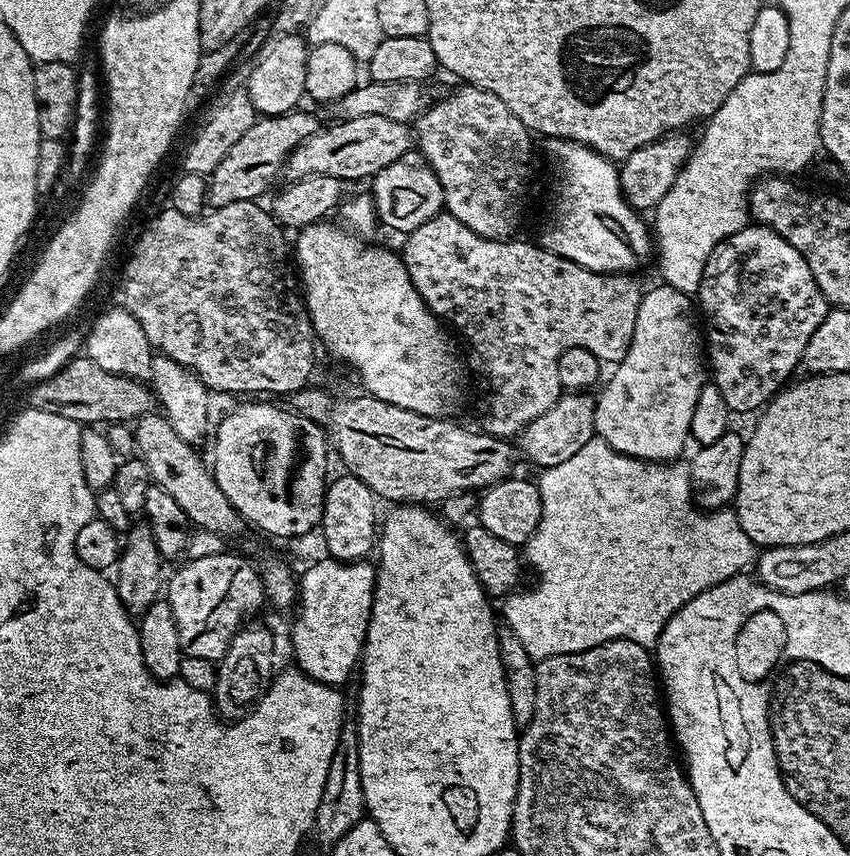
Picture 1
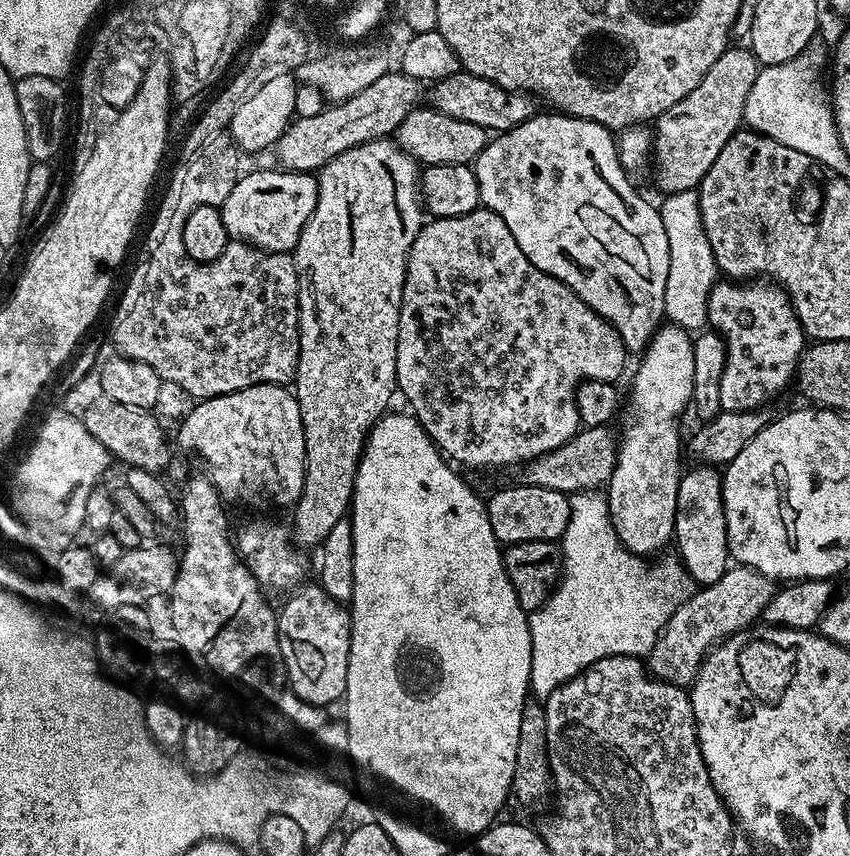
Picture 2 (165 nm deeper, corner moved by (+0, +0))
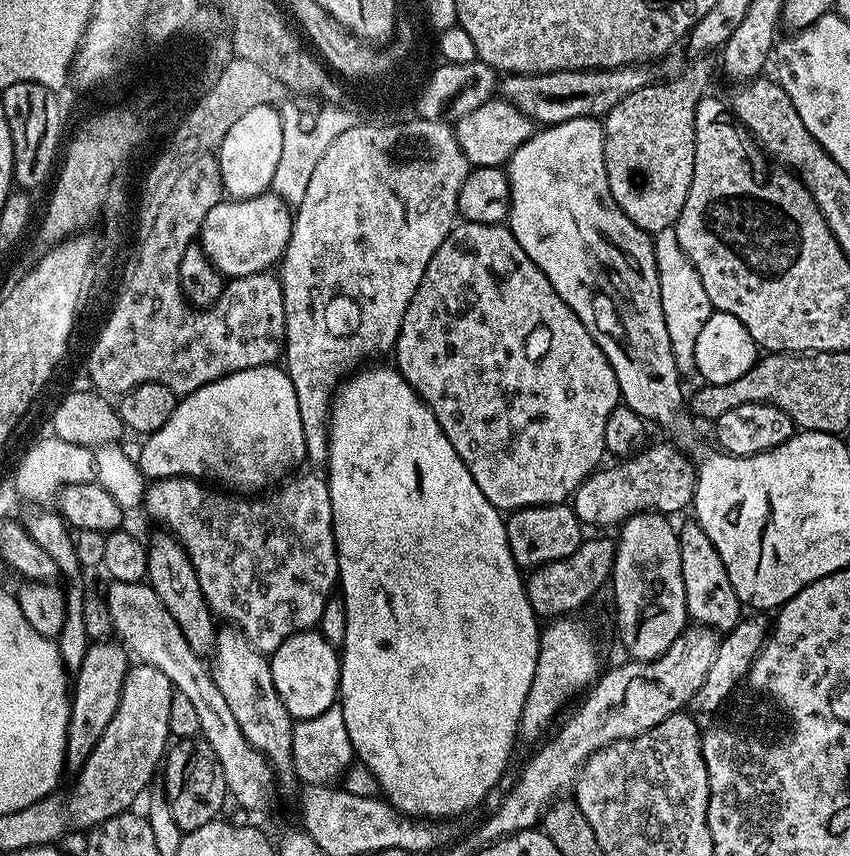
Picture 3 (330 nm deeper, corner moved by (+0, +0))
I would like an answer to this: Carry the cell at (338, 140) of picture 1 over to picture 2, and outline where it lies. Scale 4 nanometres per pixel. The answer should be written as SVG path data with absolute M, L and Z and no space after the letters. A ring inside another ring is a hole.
M418 106L397 126L394 139L407 156L424 166L434 164L472 164L488 145L489 133L474 122L450 118L431 106Z

